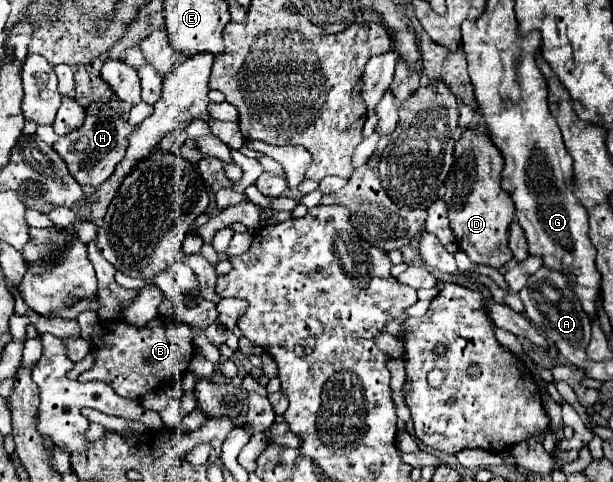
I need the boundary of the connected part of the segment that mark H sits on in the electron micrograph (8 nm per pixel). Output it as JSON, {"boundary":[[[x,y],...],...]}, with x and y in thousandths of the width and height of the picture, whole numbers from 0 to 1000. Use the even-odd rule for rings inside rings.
{"boundary":[[[148,214],[139,226],[135,259],[116,272],[113,280],[96,284],[86,297],[86,309],[109,338],[109,351],[116,355],[116,363],[132,388],[158,388],[162,384],[162,334],[197,334],[207,309],[207,284],[214,280],[214,268],[220,268],[220,259],[204,251],[197,234],[184,226],[181,218]]]}

